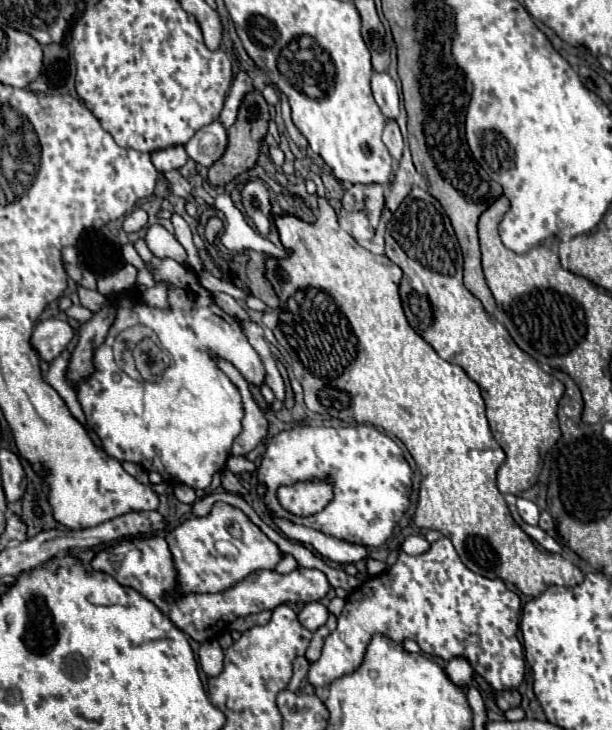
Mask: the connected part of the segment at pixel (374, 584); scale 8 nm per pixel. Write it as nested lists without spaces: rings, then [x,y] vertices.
[[[442,537],[436,543],[432,543],[428,553],[412,557],[402,551],[398,555],[398,561],[390,569],[386,569],[386,573],[380,573],[378,577],[370,577],[366,583],[362,583],[356,591],[348,595],[346,607],[338,617],[338,627],[324,641],[322,657],[310,665],[308,681],[314,687],[324,687],[338,677],[356,671],[364,659],[364,651],[372,635],[384,633],[396,643],[402,643],[404,639],[412,639],[420,645],[422,653],[442,657],[444,661],[450,661],[452,657],[462,657],[470,661],[472,669],[478,675],[482,675],[492,685],[494,691],[512,689],[522,683],[526,671],[524,647],[518,641],[520,611],[522,611],[520,597],[514,591],[510,591],[502,579],[492,581],[472,573],[460,561],[452,541]]]

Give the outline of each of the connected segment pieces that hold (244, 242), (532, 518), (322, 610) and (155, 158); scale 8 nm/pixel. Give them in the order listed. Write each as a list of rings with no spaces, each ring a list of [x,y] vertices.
[[[224,193],[215,198],[214,208],[224,213],[226,226],[220,235],[221,243],[232,252],[242,250],[260,251],[270,257],[284,257],[286,251],[278,249],[270,239],[256,233],[256,229],[250,227],[245,214],[239,211],[231,197]]]
[[[518,497],[516,507],[518,507],[520,517],[522,517],[528,525],[538,525],[538,515],[540,515],[540,511],[538,511],[538,507],[536,507],[532,501]]]
[[[314,601],[314,603],[308,603],[300,613],[298,613],[298,619],[300,619],[300,623],[308,629],[308,631],[316,631],[316,629],[320,629],[324,623],[326,623],[326,619],[328,619],[328,609],[322,605],[322,603],[318,603],[318,601]]]
[[[176,145],[176,147],[168,147],[168,149],[158,149],[158,151],[152,151],[150,153],[150,159],[152,159],[152,165],[166,173],[166,171],[174,171],[174,169],[180,169],[188,157],[186,157],[186,151],[182,145]]]

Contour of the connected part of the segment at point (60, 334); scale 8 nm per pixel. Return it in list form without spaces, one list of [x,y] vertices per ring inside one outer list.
[[[48,319],[36,323],[30,337],[30,345],[42,361],[52,361],[62,353],[62,349],[66,349],[72,335],[74,329],[68,325],[68,321]]]

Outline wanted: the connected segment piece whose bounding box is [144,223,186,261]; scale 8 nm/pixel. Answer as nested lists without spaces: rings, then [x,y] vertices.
[[[158,223],[152,225],[146,231],[146,237],[144,239],[146,239],[146,243],[150,245],[150,251],[156,257],[170,257],[170,259],[176,259],[176,261],[186,261],[184,247],[162,225],[158,225]]]

